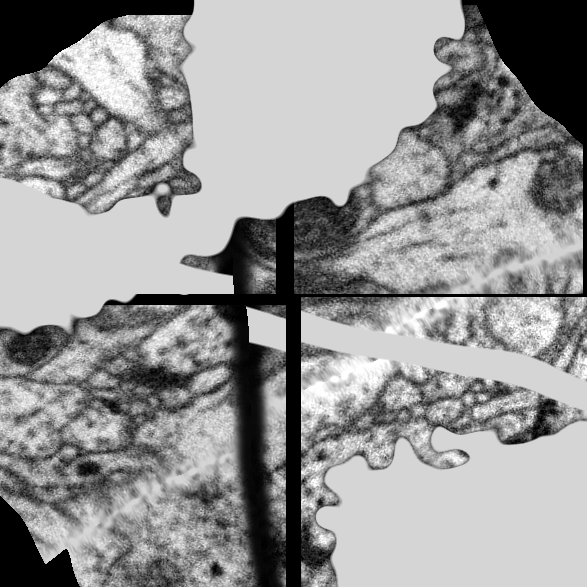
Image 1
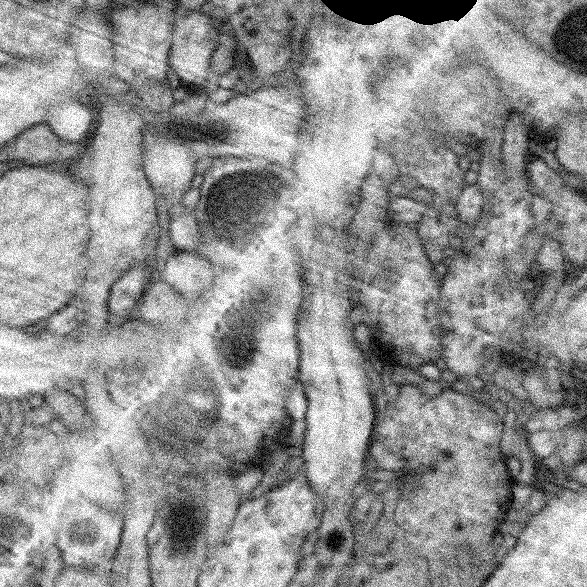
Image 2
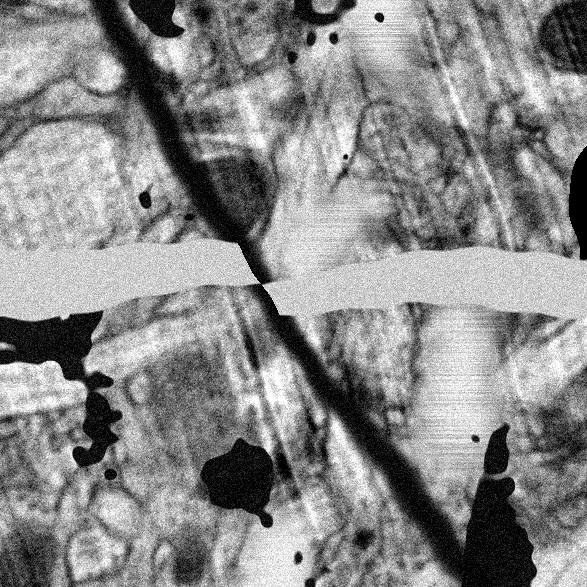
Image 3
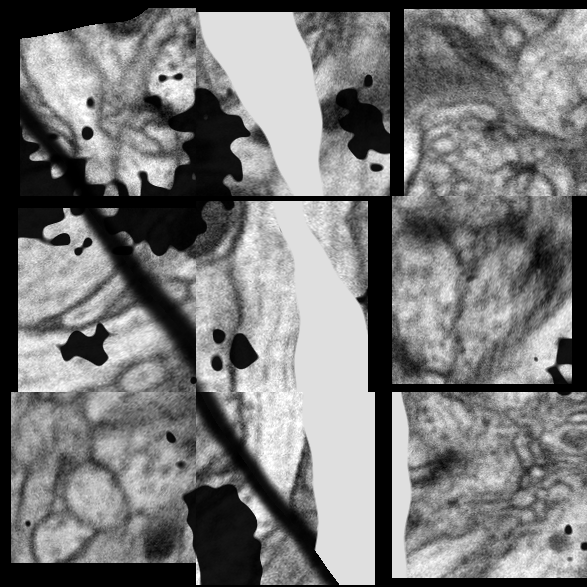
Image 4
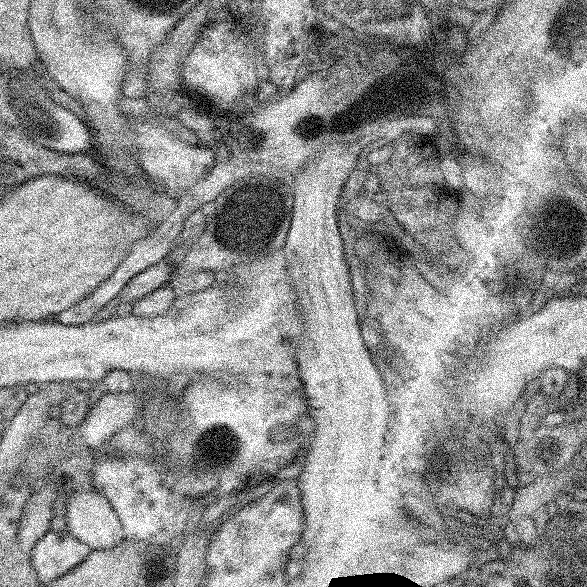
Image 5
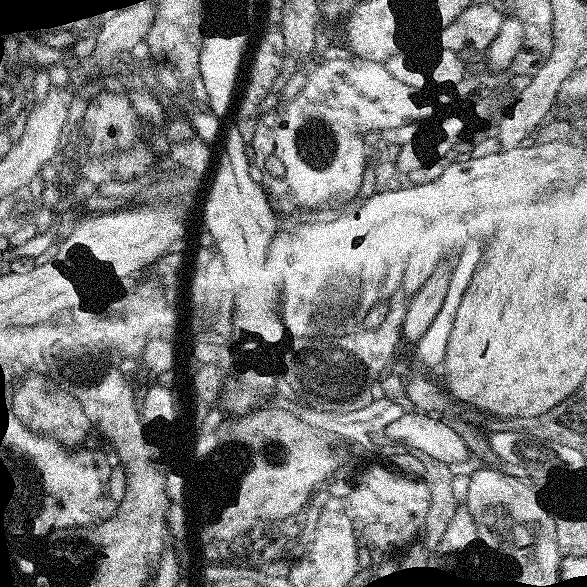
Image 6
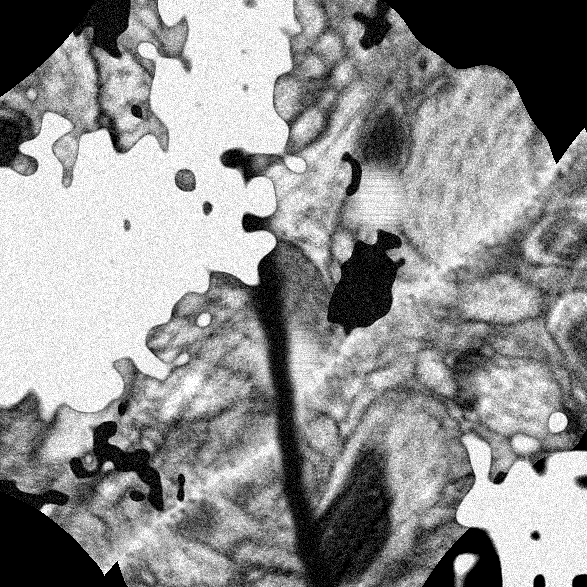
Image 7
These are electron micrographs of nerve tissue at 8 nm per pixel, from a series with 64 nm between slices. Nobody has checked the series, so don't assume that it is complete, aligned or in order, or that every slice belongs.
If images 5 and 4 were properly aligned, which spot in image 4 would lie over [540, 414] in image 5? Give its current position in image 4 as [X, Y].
[565, 414]

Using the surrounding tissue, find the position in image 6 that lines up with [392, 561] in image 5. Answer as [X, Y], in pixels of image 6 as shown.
[177, 10]

